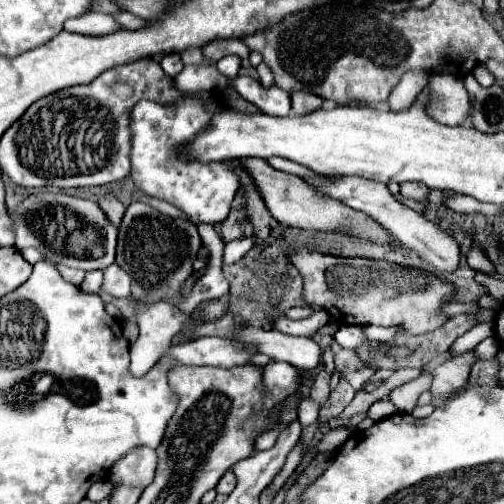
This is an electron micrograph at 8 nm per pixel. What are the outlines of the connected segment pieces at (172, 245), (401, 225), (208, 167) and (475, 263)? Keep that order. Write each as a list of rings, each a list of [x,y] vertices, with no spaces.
[[[134,202],[128,206],[118,230],[116,264],[132,278],[132,298],[158,302],[180,290],[184,280],[192,274],[192,262],[196,260],[200,246],[202,240],[192,222],[168,218],[148,204]]]
[[[336,176],[332,180],[322,180],[322,178],[304,178],[320,196],[326,196],[326,198],[332,198],[332,200],[338,200],[354,210],[360,210],[364,212],[366,216],[372,216],[378,224],[382,224],[392,236],[394,240],[398,240],[400,244],[404,246],[410,246],[414,248],[422,260],[426,262],[432,262],[440,272],[450,272],[458,266],[458,260],[460,260],[460,250],[458,250],[458,244],[456,240],[442,232],[438,226],[434,226],[432,222],[428,222],[422,214],[402,206],[400,202],[394,200],[394,196],[388,192],[386,184],[382,182],[374,182],[374,180],[366,180],[362,176]]]
[[[212,92],[188,94],[176,106],[160,106],[154,102],[138,102],[132,110],[132,170],[134,184],[160,200],[174,204],[184,210],[192,222],[222,222],[234,200],[234,194],[240,186],[238,176],[230,170],[226,162],[188,162],[178,154],[178,144],[186,144],[194,132],[202,130],[210,120],[210,106],[204,106],[202,100],[216,100]]]
[[[472,244],[470,252],[467,254],[467,262],[475,271],[480,271],[490,275],[495,273],[493,264],[490,262],[490,260],[488,260],[487,256],[484,254],[484,252],[482,252],[478,244]]]

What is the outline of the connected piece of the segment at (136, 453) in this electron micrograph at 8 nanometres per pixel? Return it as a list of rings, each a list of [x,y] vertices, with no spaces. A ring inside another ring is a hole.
[[[132,448],[122,460],[110,468],[110,480],[126,486],[146,488],[154,480],[156,470],[156,452],[152,448]]]

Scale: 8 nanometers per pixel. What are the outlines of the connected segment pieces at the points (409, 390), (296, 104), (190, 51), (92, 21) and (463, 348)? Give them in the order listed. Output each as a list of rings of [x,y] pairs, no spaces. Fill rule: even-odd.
[[[422,372],[416,380],[392,390],[390,392],[390,402],[396,406],[398,412],[412,412],[412,408],[418,404],[418,396],[424,390],[430,390],[430,384],[432,384],[432,374]]]
[[[290,92],[292,98],[292,112],[294,114],[308,114],[322,106],[322,98],[310,92]]]
[[[186,48],[180,56],[182,56],[184,64],[208,64],[198,48]]]
[[[86,12],[86,16],[70,18],[64,22],[64,30],[84,34],[84,36],[106,36],[122,30],[122,26],[110,14],[102,12]]]
[[[493,322],[478,324],[460,336],[451,346],[451,358],[474,349],[485,338],[494,336],[493,326]]]

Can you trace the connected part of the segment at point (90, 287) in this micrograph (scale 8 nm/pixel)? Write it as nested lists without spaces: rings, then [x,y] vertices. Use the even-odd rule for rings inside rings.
[[[102,270],[86,272],[86,278],[80,286],[82,286],[82,292],[98,292],[102,286]]]

